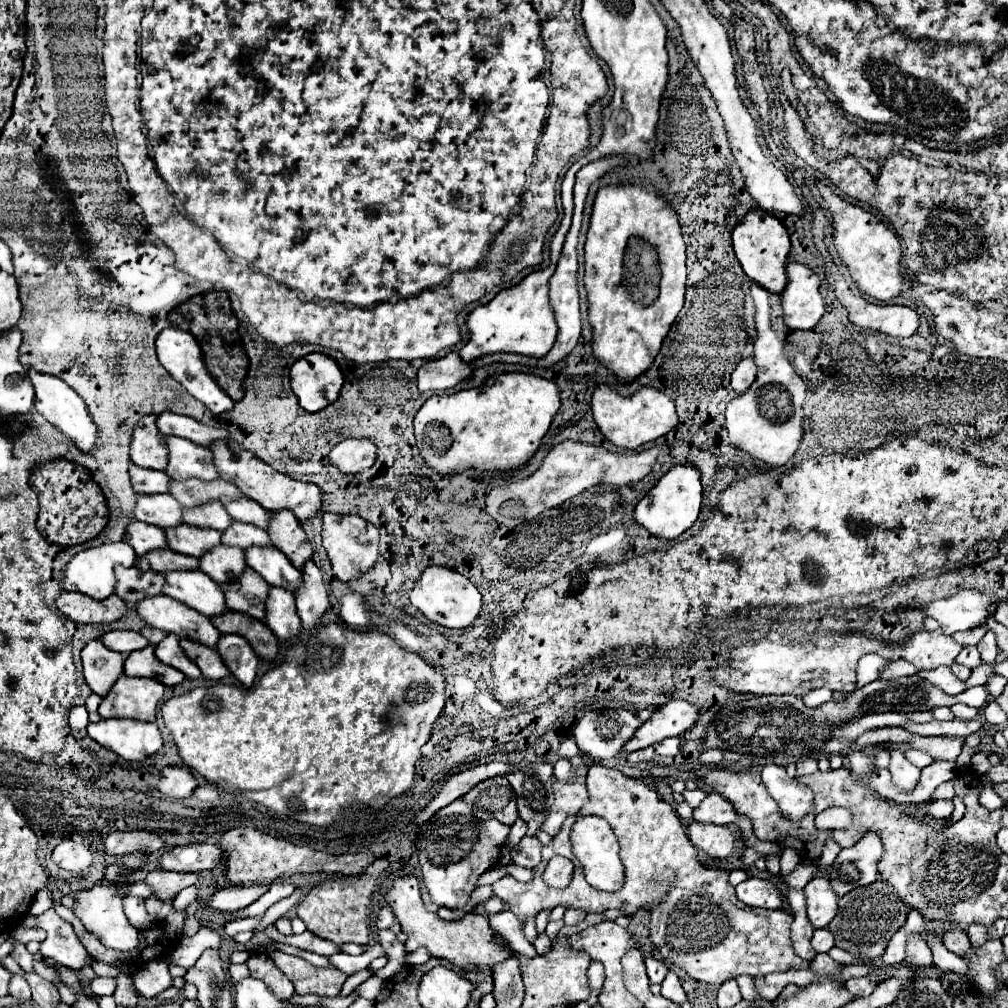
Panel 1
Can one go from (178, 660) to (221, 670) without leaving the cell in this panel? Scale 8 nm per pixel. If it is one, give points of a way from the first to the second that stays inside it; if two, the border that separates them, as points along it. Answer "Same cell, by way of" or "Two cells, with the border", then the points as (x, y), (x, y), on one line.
Two cells, with the border (179, 638), (180, 647), (182, 647), (184, 653), (186, 653), (186, 655), (190, 658), (190, 661), (193, 661), (200, 668), (202, 676)

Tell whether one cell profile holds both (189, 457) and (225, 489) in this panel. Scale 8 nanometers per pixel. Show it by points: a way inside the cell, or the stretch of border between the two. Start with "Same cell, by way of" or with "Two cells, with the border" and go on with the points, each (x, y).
Two cells, with the border (171, 478), (184, 480), (189, 479), (190, 477), (197, 477), (198, 479), (203, 479), (204, 481), (213, 481), (214, 479), (219, 478)

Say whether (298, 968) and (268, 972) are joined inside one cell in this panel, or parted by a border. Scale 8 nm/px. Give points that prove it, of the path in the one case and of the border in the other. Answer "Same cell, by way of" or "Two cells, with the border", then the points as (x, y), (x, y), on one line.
Two cells, with the border (268, 955), (276, 964), (276, 967), (284, 973), (285, 978), (292, 982), (295, 992)

